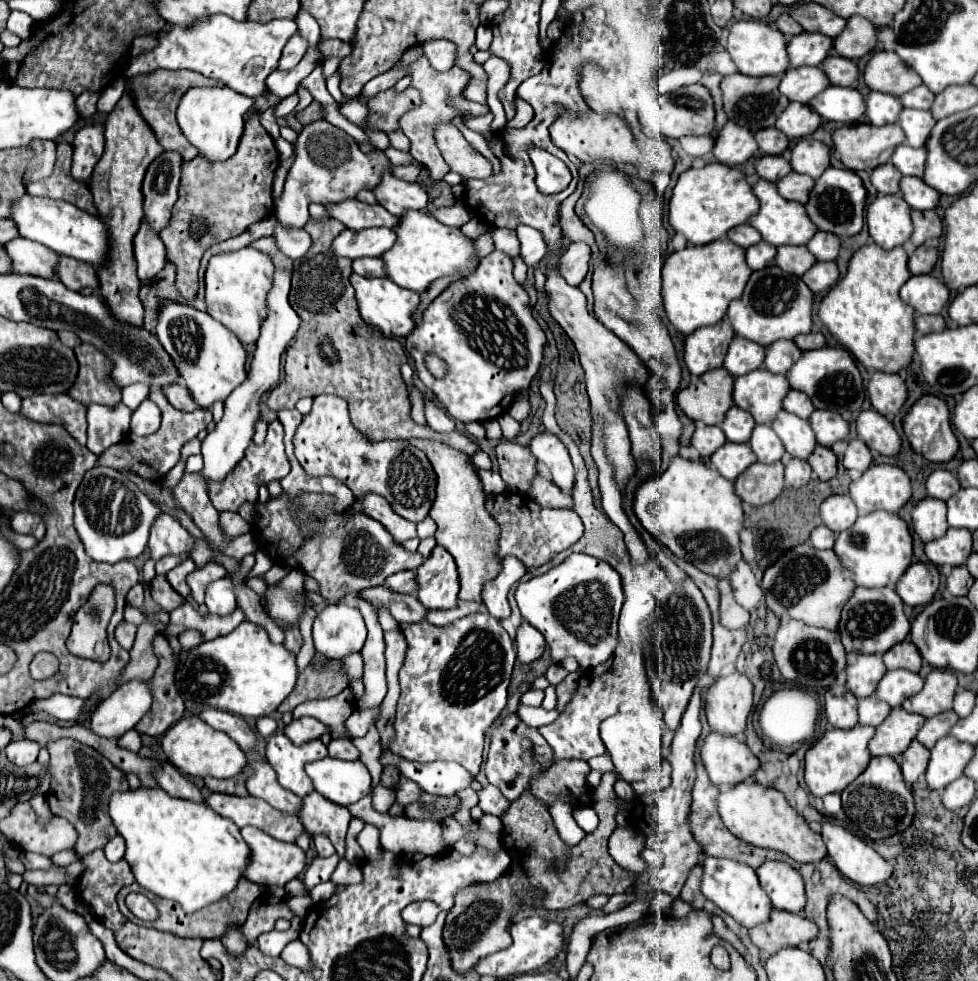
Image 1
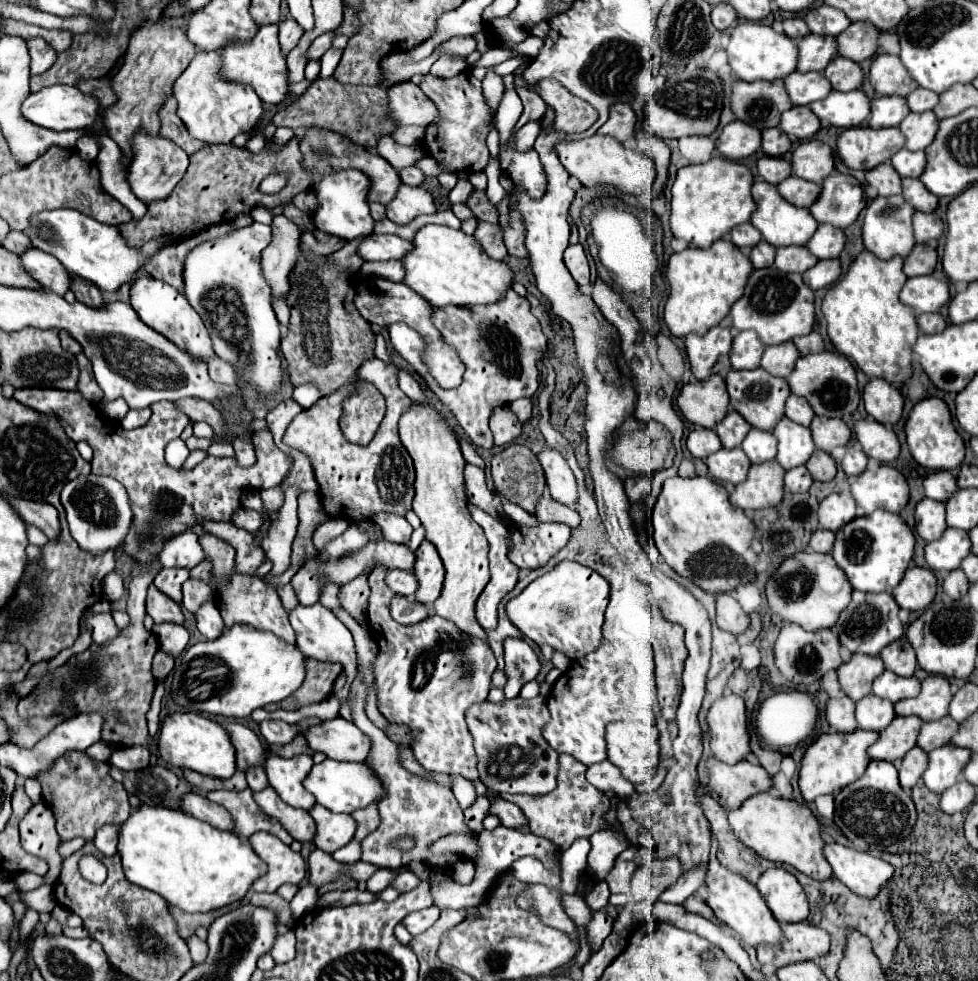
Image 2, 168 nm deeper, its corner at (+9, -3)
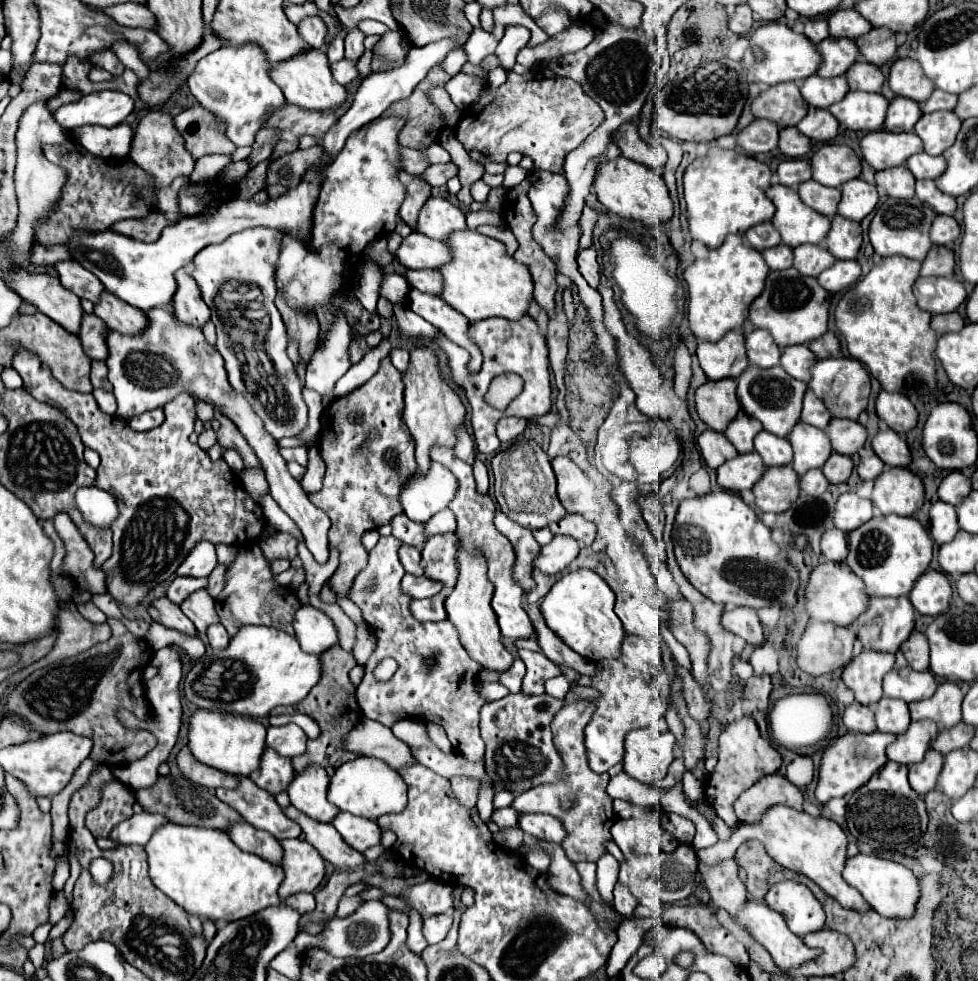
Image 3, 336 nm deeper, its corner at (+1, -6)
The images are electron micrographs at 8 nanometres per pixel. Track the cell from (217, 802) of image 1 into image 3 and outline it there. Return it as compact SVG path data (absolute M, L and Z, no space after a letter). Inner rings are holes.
M243 777L239 787L233 791L217 789L217 797L233 807L253 827L271 833L275 839L301 835L301 827L283 815L275 797L267 791L261 791L261 787L257 787L247 777Z

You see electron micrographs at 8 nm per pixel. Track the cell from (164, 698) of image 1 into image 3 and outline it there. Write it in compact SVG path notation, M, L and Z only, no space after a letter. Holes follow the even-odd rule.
M111 623L111 629L113 629L113 637L107 643L97 643L79 655L53 663L45 669L31 673L27 679L23 679L21 685L11 693L3 713L9 711L9 713L23 717L29 731L39 731L43 735L71 731L77 735L91 737L95 743L91 757L103 765L125 765L129 761L135 761L147 755L157 745L155 735L151 731L129 731L121 727L121 723L117 723L115 719L115 709L125 707L133 711L137 719L141 721L149 719L149 705L147 705L145 687L143 687L143 669L153 657L153 649L143 637L135 637L123 623Z

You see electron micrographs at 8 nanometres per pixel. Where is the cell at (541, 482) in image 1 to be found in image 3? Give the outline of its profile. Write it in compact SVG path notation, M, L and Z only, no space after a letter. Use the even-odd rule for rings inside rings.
M567 513L563 519L559 521L553 521L549 523L549 529L555 533L555 535L569 535L569 537L575 537L581 545L591 545L593 539L595 539L595 525L591 521L587 521L585 517L581 515L571 515Z

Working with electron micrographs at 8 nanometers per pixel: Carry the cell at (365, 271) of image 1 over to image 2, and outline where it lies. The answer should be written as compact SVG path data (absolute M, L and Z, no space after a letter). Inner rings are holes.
M391 260L391 262L367 262L361 268L365 268L365 272L369 272L369 276L387 278L387 280L393 280L393 282L403 282L403 278L405 278L405 268L403 268L403 264L399 260Z

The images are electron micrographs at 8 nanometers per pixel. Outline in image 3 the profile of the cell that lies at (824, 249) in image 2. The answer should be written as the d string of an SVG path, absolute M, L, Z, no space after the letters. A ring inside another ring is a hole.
M833 217L831 231L825 237L825 247L835 259L855 259L861 247L861 225L845 217Z

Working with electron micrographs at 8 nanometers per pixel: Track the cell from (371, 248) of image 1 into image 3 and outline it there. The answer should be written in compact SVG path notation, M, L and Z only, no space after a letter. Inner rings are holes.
M415 231L403 239L395 257L407 269L437 269L451 261L449 247L443 241L425 237Z

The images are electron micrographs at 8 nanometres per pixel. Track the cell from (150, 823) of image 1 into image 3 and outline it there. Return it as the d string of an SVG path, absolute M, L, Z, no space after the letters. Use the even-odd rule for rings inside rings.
M167 821L157 827L145 845L145 853L153 885L187 913L213 921L237 921L261 911L261 907L281 903L277 889L283 881L283 869L253 853L241 851L225 831Z

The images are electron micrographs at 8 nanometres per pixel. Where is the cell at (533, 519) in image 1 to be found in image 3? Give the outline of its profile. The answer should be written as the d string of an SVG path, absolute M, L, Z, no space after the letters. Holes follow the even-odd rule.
M555 535L549 545L543 545L539 555L533 559L533 569L539 569L541 573L553 575L563 571L577 555L579 555L579 543L573 537L561 537Z

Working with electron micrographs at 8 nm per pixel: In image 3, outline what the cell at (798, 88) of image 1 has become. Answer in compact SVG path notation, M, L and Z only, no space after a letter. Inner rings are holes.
M811 75L801 83L801 95L807 101L807 105L817 107L817 109L827 109L829 105L841 101L849 91L847 79L841 77L819 77L819 75Z

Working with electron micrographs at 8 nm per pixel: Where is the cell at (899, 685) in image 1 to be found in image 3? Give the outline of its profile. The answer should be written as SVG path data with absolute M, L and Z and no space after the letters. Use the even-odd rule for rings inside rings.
M901 651L897 653L897 663L883 679L883 695L897 697L907 703L929 699L937 689L935 677L931 671L913 671Z

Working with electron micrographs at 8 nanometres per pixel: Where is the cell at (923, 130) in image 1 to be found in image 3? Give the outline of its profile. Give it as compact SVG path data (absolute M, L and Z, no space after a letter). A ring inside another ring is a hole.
M935 111L923 115L917 125L915 133L921 137L925 145L925 153L941 155L947 147L953 145L953 139L961 127L961 121L953 111Z

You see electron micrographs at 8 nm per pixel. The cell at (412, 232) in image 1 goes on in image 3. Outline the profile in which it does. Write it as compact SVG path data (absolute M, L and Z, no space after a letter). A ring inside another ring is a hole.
M453 231L445 243L449 243L449 249L453 251L453 259L445 263L445 267L439 267L443 277L441 299L447 305L465 315L469 323L487 317L505 317L515 321L527 313L529 301L533 299L529 269L509 257L503 243L477 231Z

